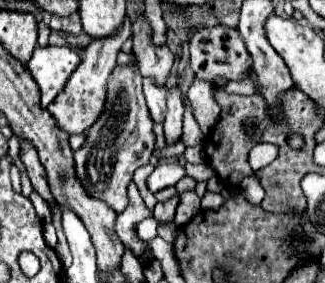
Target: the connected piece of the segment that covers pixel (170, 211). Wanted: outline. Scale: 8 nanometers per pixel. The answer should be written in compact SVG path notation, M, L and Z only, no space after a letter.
M173 197L165 203L157 203L155 209L153 209L153 217L157 223L171 223L173 217L175 217L175 207L177 207L177 201L179 197Z

